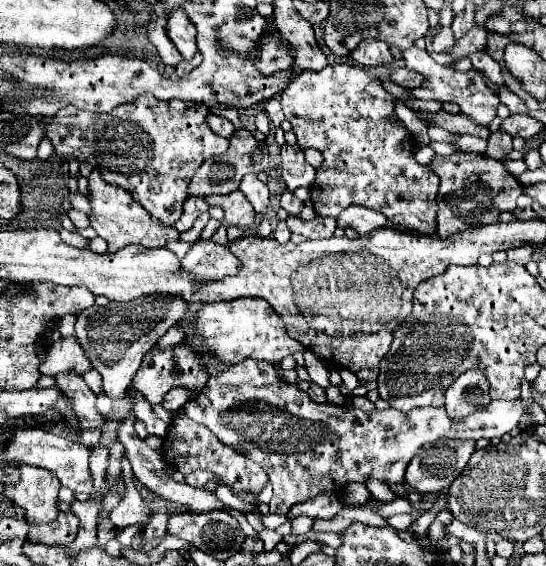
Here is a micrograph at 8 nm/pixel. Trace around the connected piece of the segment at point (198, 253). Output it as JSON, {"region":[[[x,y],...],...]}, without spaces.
{"region":[[[198,240],[192,244],[188,254],[182,258],[182,264],[192,278],[196,278],[196,282],[218,280],[226,274],[236,274],[240,266],[226,246],[220,246],[212,240]]]}

